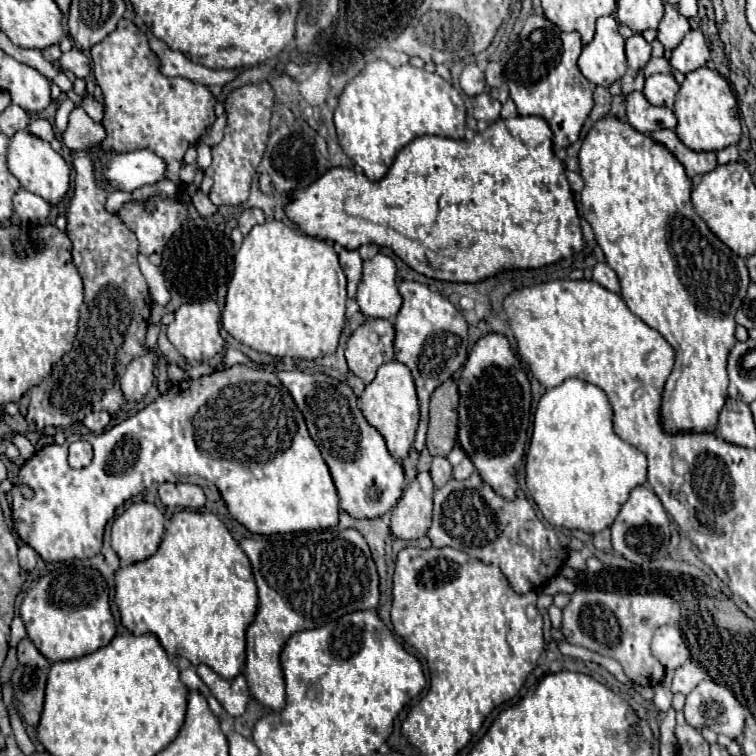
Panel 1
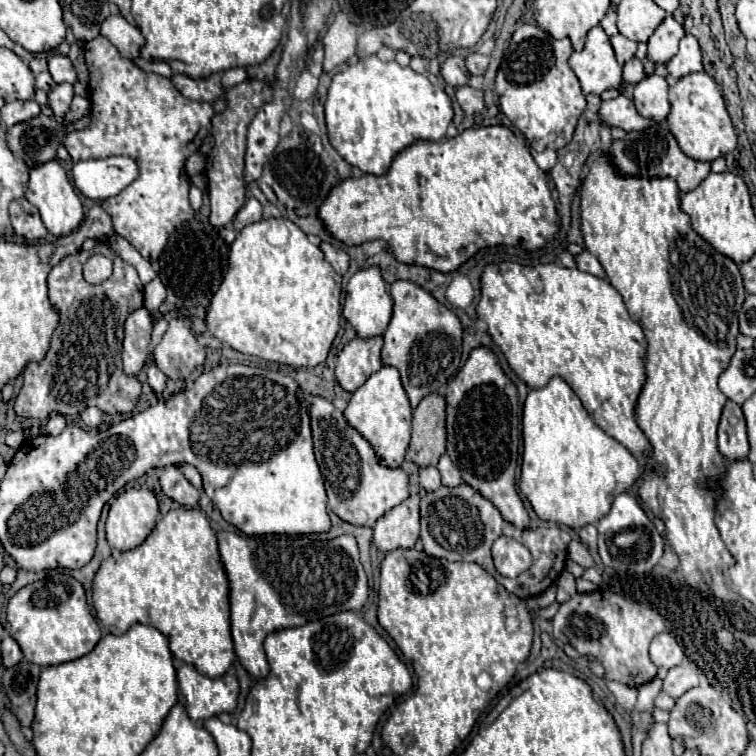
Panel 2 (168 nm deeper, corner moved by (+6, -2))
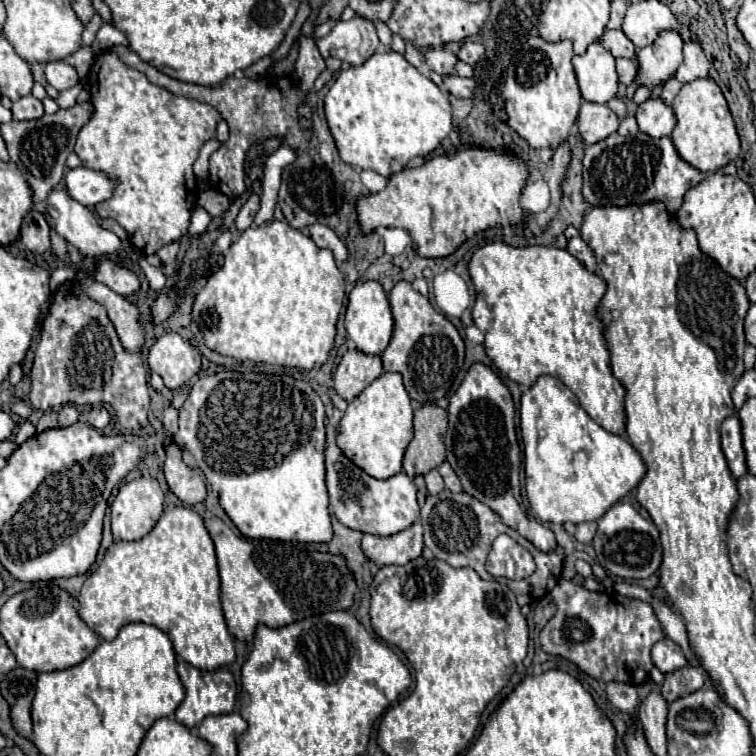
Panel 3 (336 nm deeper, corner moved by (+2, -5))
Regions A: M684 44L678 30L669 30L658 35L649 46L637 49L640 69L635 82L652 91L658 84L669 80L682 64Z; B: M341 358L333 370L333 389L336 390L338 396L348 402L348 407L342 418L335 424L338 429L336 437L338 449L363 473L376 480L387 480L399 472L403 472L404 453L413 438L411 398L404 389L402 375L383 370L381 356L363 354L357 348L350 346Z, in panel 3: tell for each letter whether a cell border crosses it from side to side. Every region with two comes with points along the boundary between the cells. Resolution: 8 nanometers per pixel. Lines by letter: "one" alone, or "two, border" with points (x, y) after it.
A: one
B: two, border (385, 371), (366, 387), (348, 403)

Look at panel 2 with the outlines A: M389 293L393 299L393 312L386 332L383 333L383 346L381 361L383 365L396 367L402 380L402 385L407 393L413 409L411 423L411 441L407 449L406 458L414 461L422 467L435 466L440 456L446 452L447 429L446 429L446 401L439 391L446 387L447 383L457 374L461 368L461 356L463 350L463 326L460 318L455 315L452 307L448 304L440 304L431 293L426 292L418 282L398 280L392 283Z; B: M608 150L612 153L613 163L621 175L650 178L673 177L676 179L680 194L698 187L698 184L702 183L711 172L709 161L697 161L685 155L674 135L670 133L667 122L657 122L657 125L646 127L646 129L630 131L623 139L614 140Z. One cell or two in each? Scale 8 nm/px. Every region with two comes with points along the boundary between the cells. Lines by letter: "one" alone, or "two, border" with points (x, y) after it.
A: two, border (438, 392), (426, 394), (419, 401), (415, 410)
B: one

